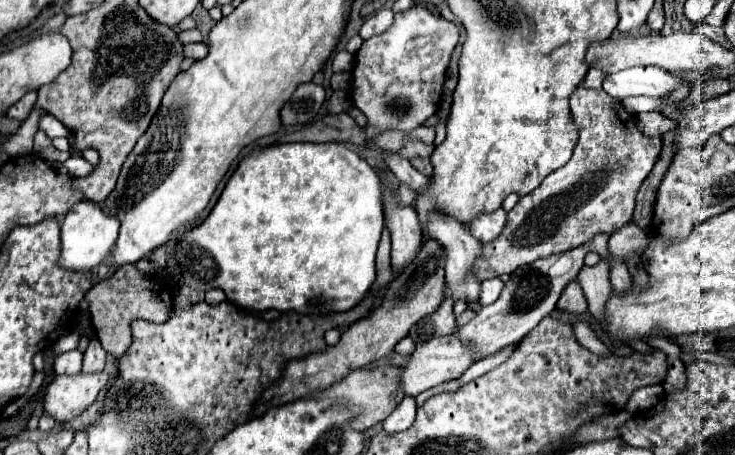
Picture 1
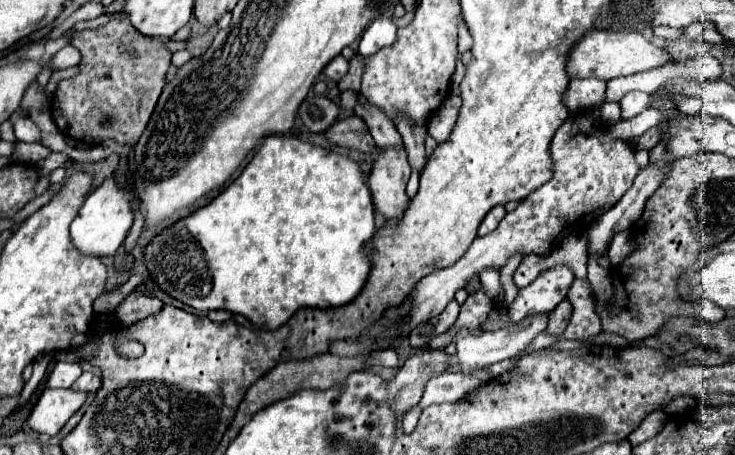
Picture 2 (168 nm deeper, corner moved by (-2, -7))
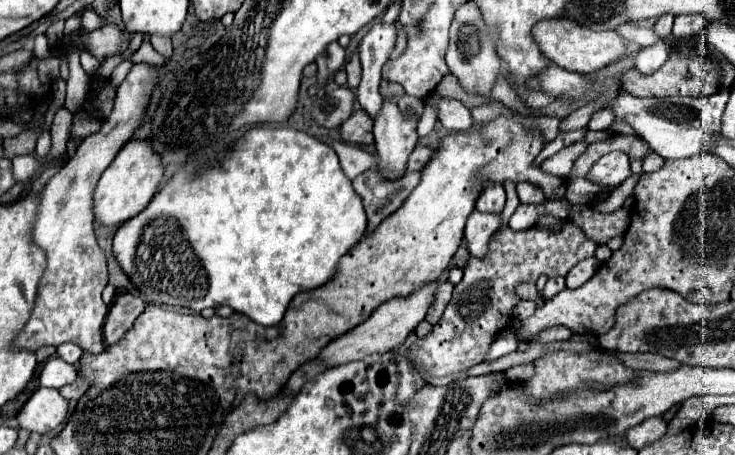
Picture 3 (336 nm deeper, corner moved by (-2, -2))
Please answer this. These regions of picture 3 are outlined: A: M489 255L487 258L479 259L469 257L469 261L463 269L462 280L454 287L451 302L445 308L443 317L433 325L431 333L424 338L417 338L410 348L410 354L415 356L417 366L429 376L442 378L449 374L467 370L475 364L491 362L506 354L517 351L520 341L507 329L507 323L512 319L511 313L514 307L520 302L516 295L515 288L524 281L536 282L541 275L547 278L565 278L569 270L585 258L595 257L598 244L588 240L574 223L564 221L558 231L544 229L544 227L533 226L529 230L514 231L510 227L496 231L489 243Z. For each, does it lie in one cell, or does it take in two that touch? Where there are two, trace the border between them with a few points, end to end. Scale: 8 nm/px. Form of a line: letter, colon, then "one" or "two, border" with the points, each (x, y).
A: two, border (507, 329), (504, 329), (489, 345), (483, 359), (484, 361)

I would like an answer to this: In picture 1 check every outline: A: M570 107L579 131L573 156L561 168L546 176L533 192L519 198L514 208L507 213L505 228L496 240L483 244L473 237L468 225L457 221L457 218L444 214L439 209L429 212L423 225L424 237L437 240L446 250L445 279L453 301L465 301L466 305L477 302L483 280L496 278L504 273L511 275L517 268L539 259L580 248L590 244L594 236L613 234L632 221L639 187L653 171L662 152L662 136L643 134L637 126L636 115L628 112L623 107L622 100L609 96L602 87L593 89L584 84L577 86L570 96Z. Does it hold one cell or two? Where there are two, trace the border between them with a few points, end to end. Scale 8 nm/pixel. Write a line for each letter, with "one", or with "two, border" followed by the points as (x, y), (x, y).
A: two, border (484, 244), (475, 262), (475, 273), (482, 280)

